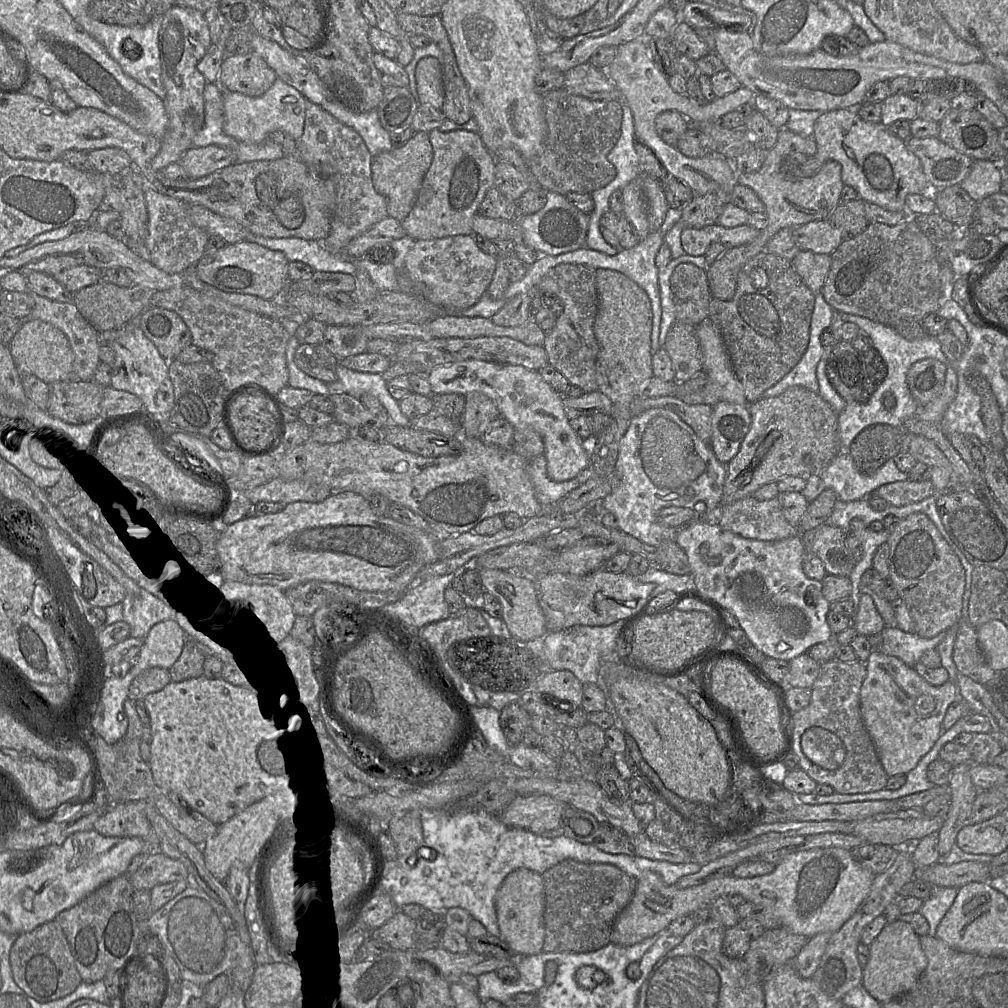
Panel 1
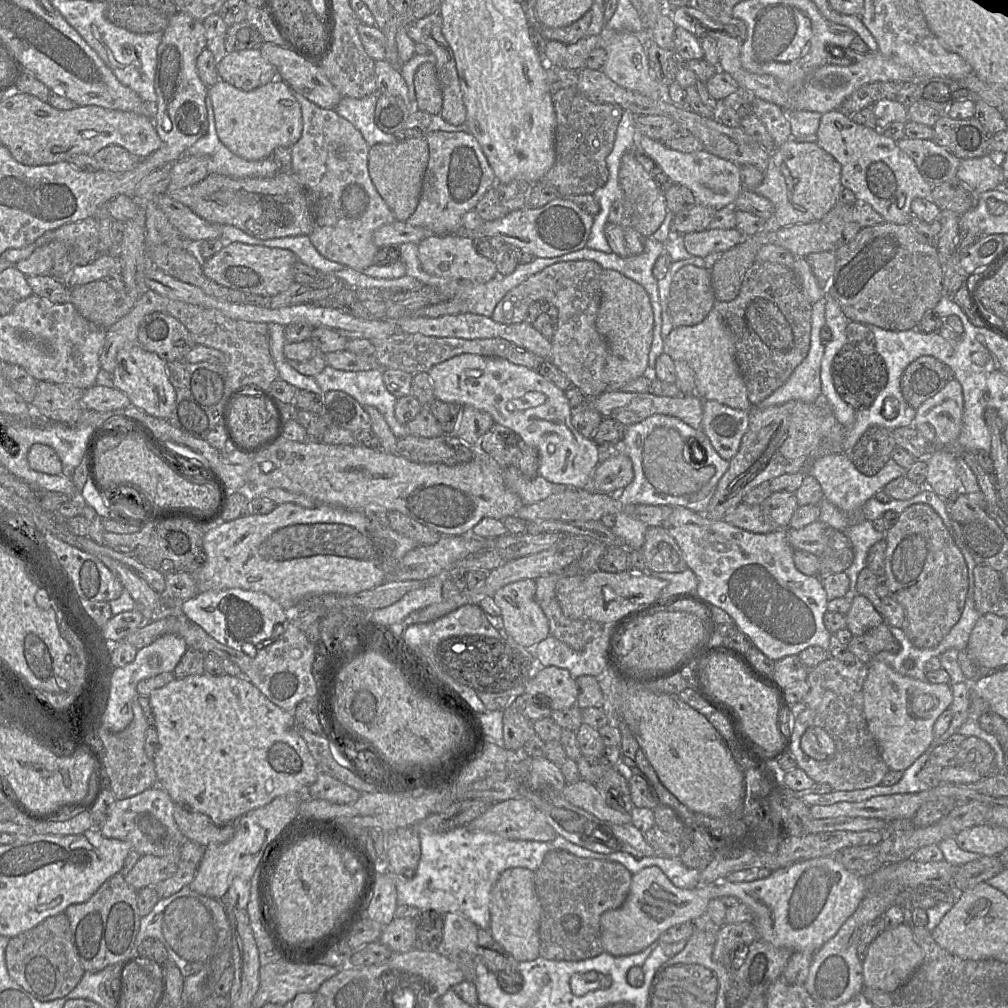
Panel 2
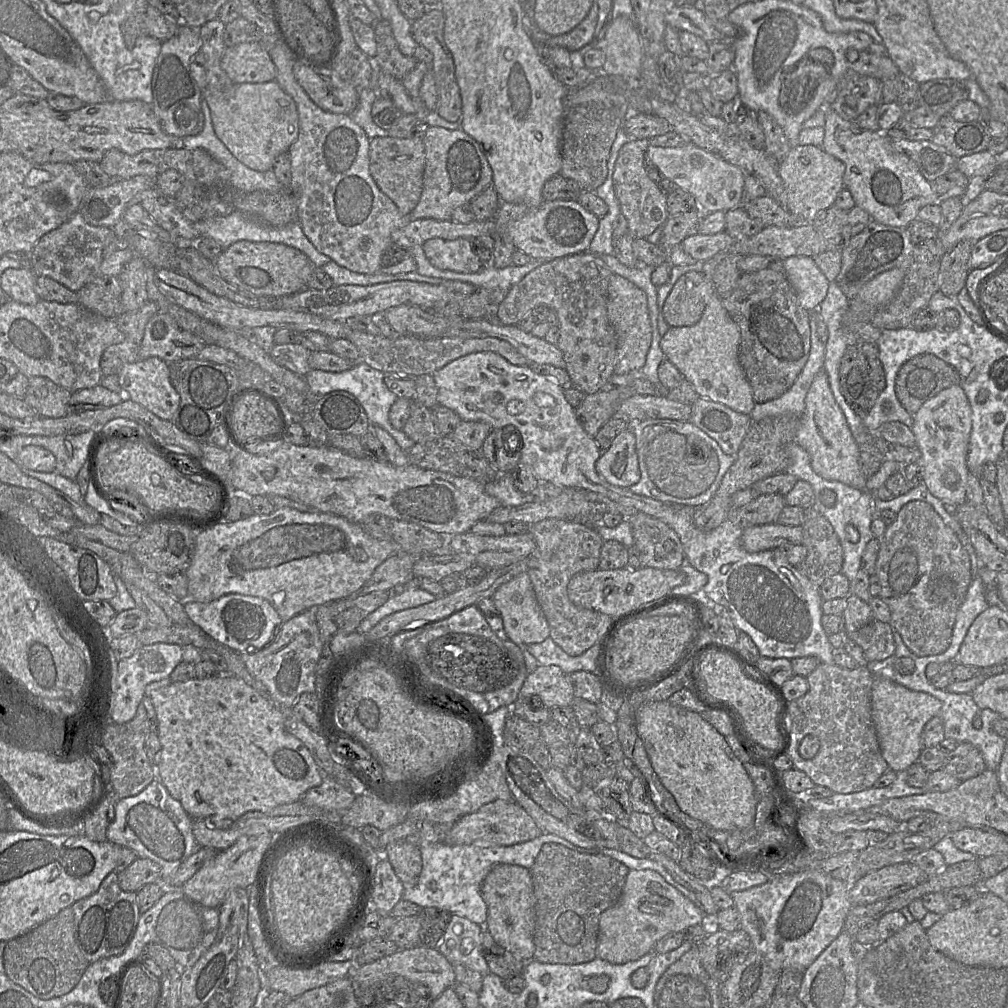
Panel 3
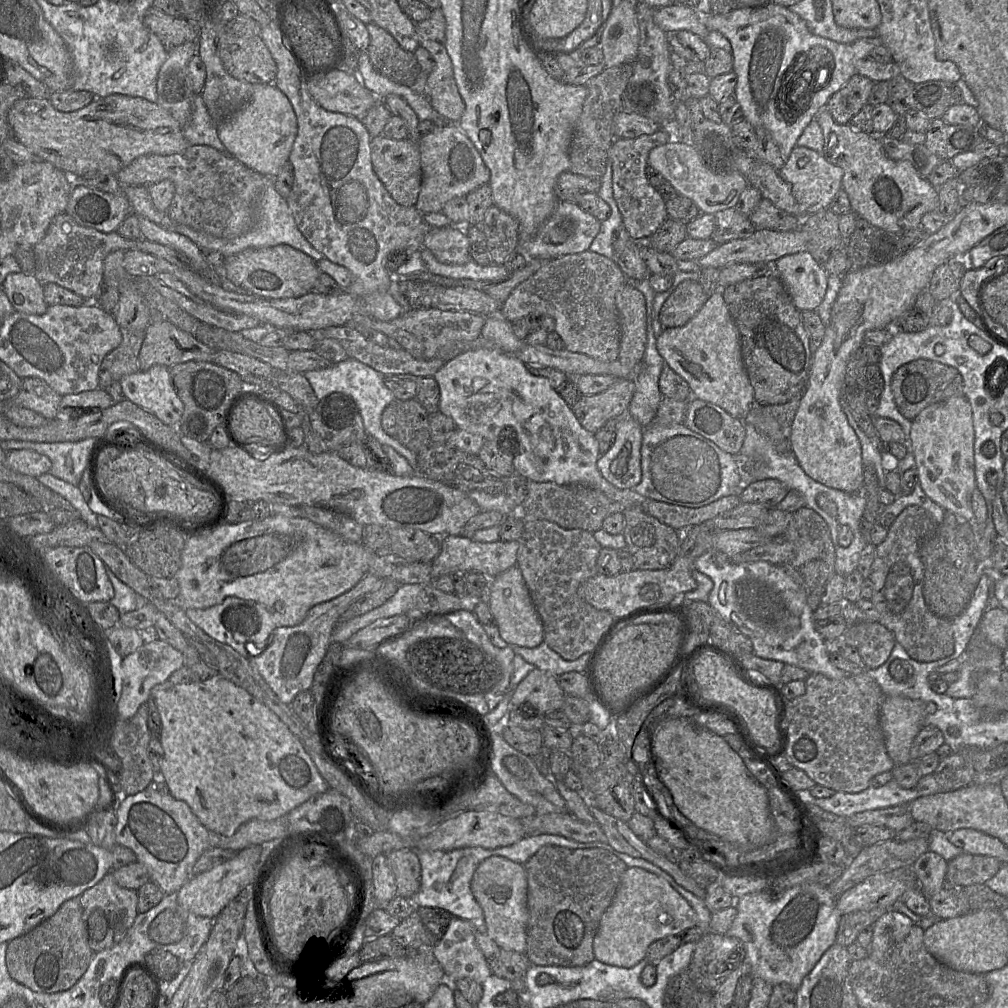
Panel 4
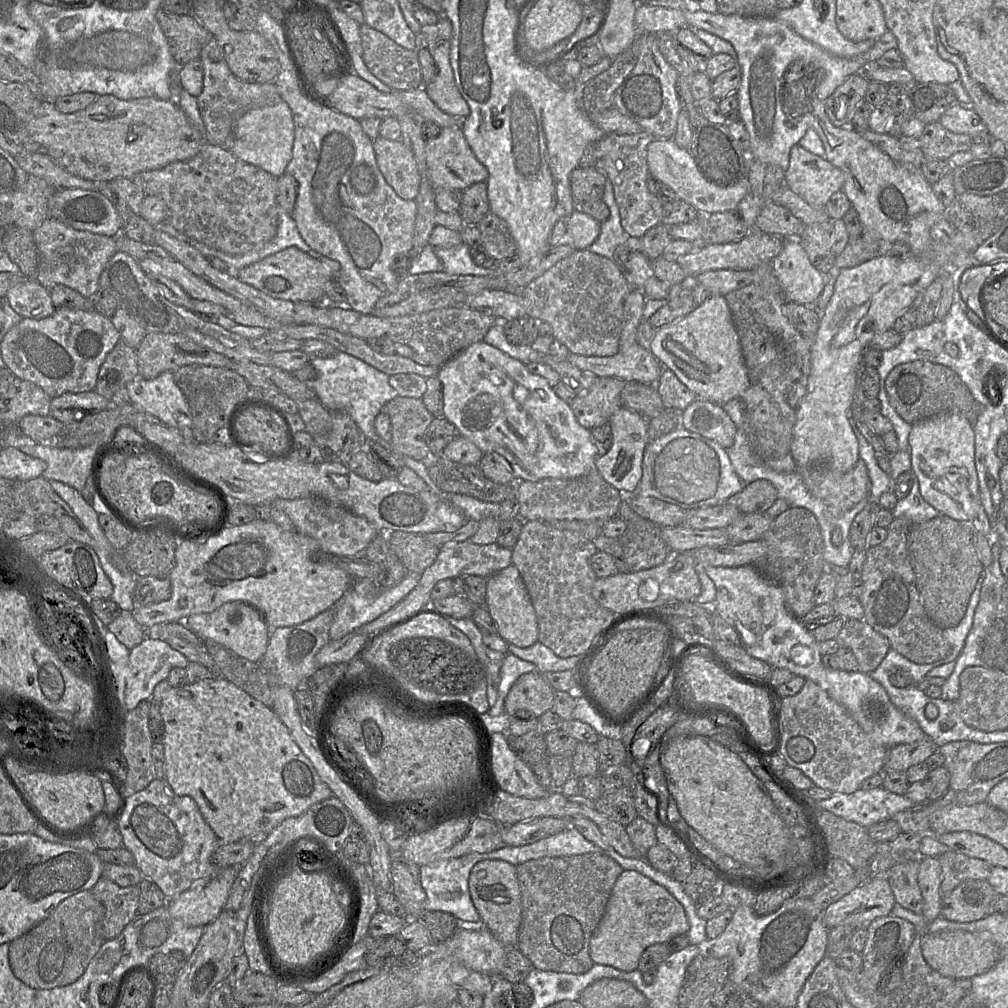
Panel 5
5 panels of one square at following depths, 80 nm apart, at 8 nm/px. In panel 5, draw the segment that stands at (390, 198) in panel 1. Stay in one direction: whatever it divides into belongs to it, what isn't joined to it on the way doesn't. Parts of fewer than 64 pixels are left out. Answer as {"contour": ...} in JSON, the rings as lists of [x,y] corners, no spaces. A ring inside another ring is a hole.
{"contour":[[[377,137],[372,144],[377,165],[386,182],[404,200],[415,200],[420,175],[412,151],[400,140]]]}

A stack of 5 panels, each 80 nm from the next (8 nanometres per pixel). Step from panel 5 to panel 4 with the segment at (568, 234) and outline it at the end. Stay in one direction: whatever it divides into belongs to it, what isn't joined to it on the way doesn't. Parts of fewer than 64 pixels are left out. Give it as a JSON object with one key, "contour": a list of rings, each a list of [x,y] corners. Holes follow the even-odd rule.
{"contour":[[[560,201],[551,216],[537,230],[530,240],[522,241],[520,237],[520,249],[528,256],[529,259],[551,260],[567,254],[575,254],[587,251],[593,239],[598,234],[600,223],[597,218],[585,212],[578,203]]]}

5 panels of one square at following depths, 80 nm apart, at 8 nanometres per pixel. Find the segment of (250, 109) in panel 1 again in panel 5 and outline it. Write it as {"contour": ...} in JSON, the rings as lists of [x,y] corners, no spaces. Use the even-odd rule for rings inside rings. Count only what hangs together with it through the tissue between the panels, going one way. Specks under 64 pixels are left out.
{"contour":[[[283,100],[273,105],[255,108],[238,119],[229,150],[241,160],[255,165],[276,178],[286,173],[292,156],[294,122],[292,112]]]}

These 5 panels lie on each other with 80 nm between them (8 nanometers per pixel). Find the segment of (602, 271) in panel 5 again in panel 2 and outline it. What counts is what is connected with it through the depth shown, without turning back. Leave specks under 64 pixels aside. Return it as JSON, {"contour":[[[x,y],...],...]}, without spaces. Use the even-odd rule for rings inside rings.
{"contour":[[[591,260],[559,262],[530,276],[512,289],[496,306],[492,320],[511,325],[525,322],[529,307],[545,299],[558,309],[557,328],[551,339],[549,361],[588,399],[608,390],[605,365],[609,354],[606,340],[596,329],[601,303],[601,273],[603,268]]]}

